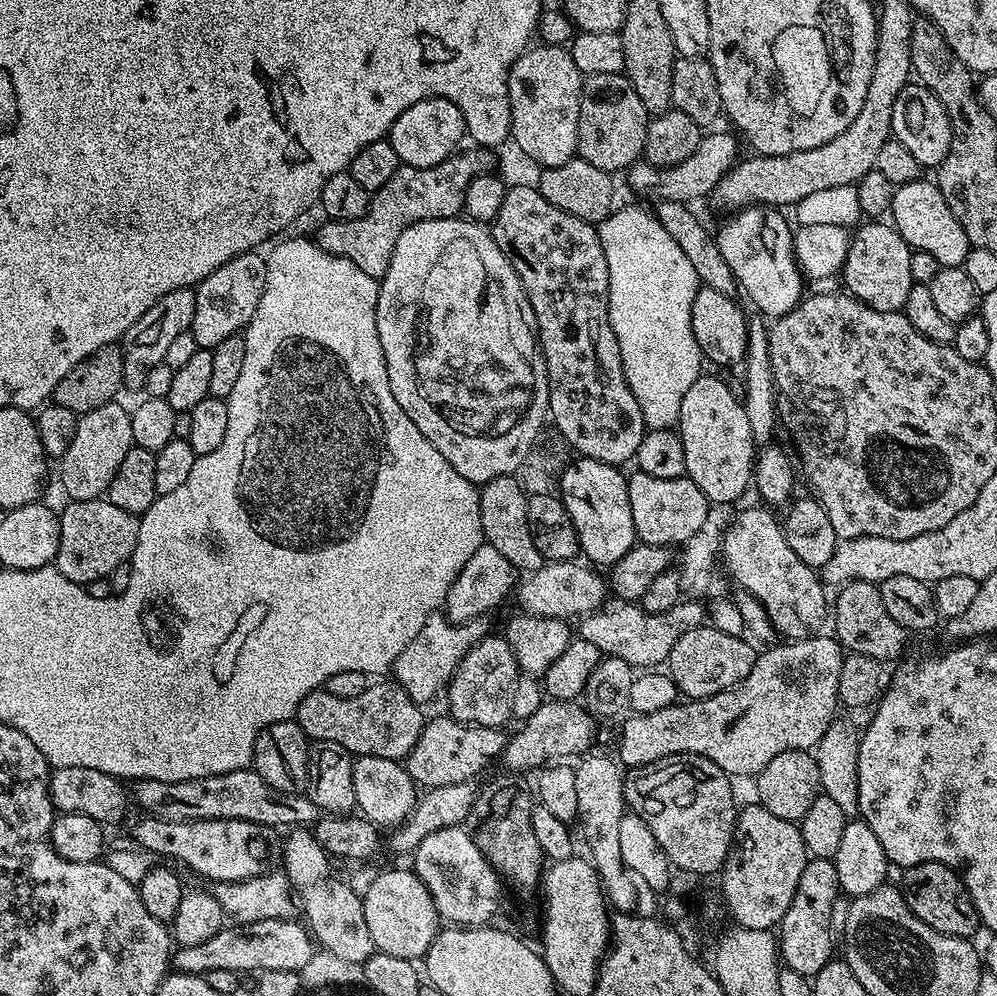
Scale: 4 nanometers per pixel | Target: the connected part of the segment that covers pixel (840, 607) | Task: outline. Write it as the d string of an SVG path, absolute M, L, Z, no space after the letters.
M851 580L839 589L836 596L836 629L834 635L842 647L848 652L866 654L875 660L891 662L904 648L904 643L910 640L909 633L905 632L882 602L882 594L877 585L865 580Z

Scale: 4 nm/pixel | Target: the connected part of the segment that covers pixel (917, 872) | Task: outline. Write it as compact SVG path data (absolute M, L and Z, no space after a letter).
M926 860L903 869L902 875L904 877L898 881L898 887L906 906L910 906L910 910L926 922L926 926L947 936L975 937L976 928L981 927L980 915L978 910L974 910L974 902L956 869L940 861Z

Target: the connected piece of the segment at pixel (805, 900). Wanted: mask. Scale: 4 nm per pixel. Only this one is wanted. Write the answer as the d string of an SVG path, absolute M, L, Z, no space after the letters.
M809 859L802 870L802 878L798 878L798 890L794 890L790 910L786 910L778 925L778 955L783 967L798 970L798 974L811 978L833 959L832 911L840 891L833 861Z

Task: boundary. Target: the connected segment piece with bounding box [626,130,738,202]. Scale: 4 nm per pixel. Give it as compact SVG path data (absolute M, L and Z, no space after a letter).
M709 131L701 139L698 150L686 158L686 162L678 162L669 168L659 168L647 162L637 162L627 169L628 184L640 196L653 196L653 201L677 200L693 202L703 196L711 197L715 193L718 182L737 163L736 140L737 137L731 131Z

